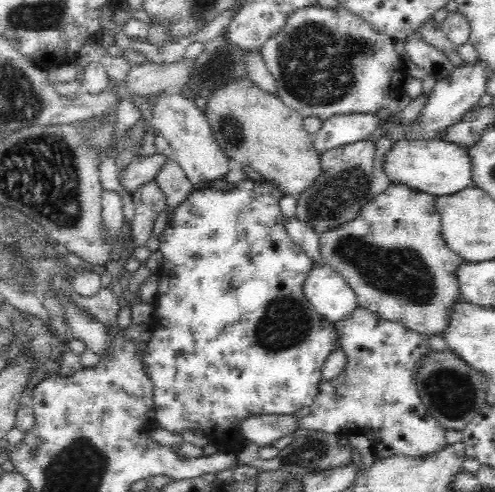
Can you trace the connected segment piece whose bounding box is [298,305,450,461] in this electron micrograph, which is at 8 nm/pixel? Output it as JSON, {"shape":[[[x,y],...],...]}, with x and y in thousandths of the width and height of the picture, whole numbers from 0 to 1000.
{"shape":[[[721,620],[695,648],[671,657],[679,677],[681,703],[699,722],[699,744],[685,764],[671,772],[648,770],[642,801],[624,825],[624,841],[602,850],[604,870],[646,876],[671,884],[697,880],[703,886],[735,882],[754,898],[758,935],[788,929],[869,929],[889,921],[905,904],[897,870],[867,843],[853,821],[842,787],[842,752],[877,709],[869,707],[861,681],[824,671],[804,652],[776,650],[743,628]]]}

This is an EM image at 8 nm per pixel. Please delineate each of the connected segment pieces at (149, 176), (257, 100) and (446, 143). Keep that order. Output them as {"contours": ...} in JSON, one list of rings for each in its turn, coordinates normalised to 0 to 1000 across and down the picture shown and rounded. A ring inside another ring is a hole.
{"contours":[[[[321,309],[303,319],[281,313],[253,341],[253,352],[240,362],[240,372],[265,394],[271,386],[279,386],[281,378],[313,366],[313,358],[339,327],[343,327],[341,319]]],[[[501,157],[440,177],[418,203],[412,226],[448,305],[489,337],[513,341],[537,372],[562,384],[568,398],[586,396],[602,402],[646,358],[651,350],[646,309],[634,301],[630,276],[614,262],[612,238],[594,222],[580,217],[562,195],[533,189]]],[[[899,280],[875,287],[798,287],[776,315],[774,350],[790,372],[812,372],[881,400],[921,394],[956,378],[956,323],[941,299]]]]}

